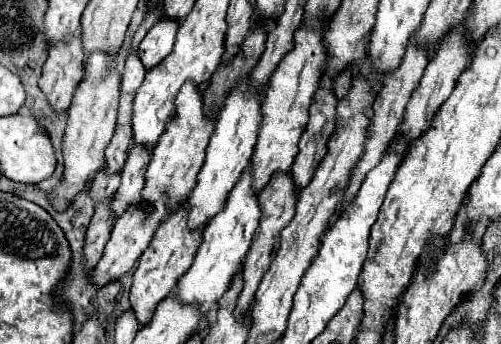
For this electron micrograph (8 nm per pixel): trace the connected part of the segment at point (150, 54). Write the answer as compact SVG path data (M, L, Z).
M168 18L160 20L154 28L148 30L144 40L138 44L138 56L146 70L158 66L172 52L176 30L178 30L178 22L172 22Z

